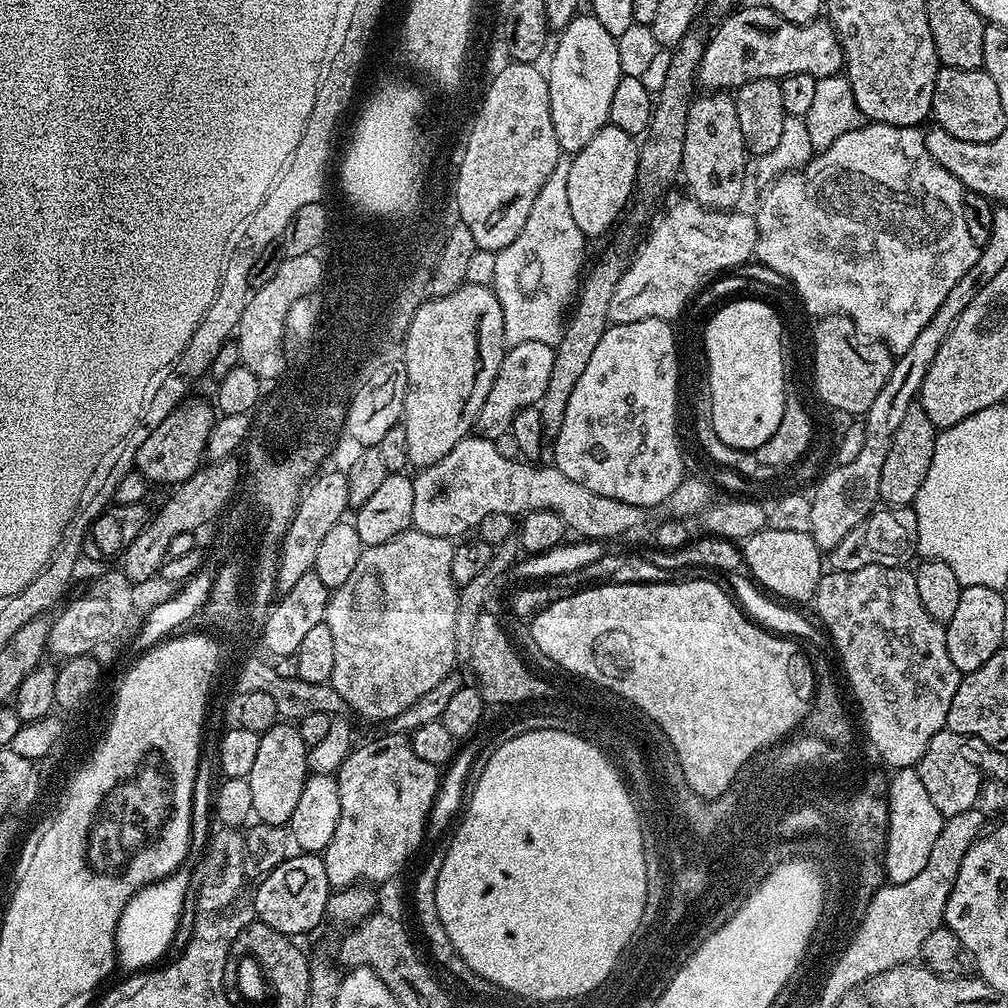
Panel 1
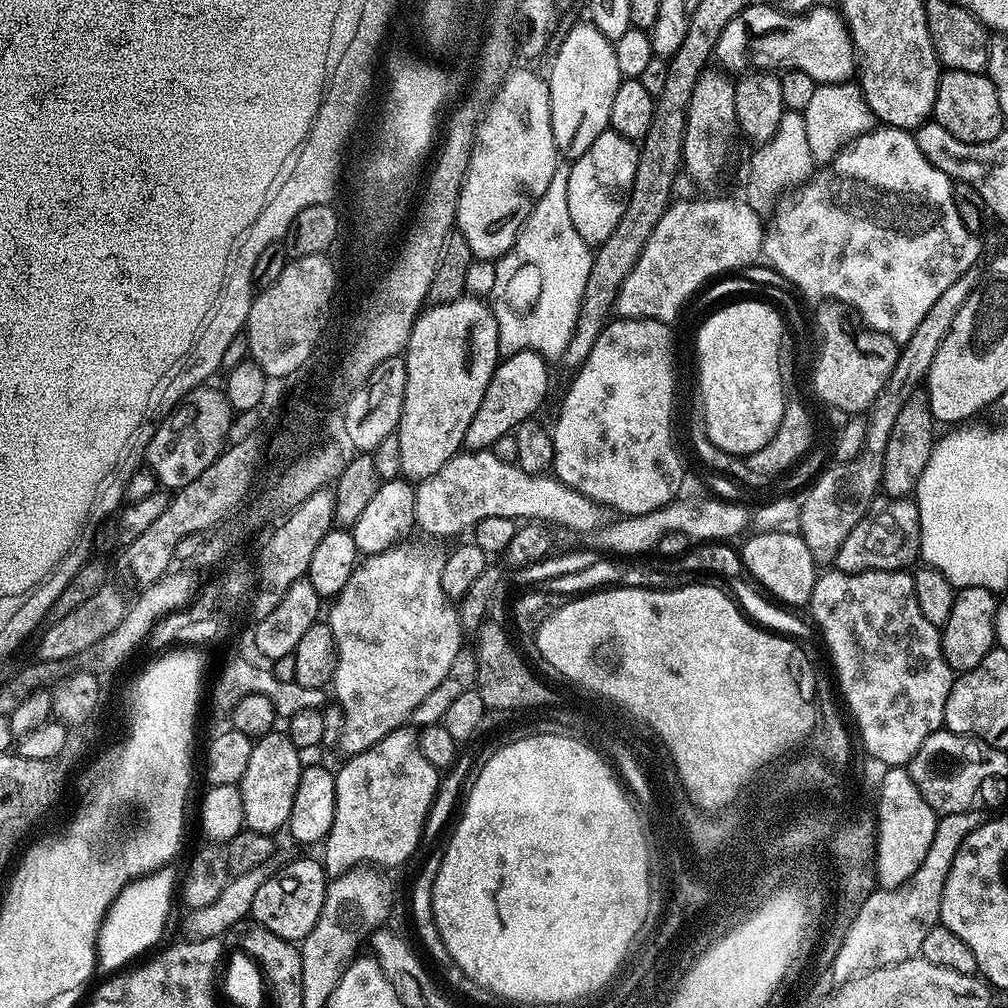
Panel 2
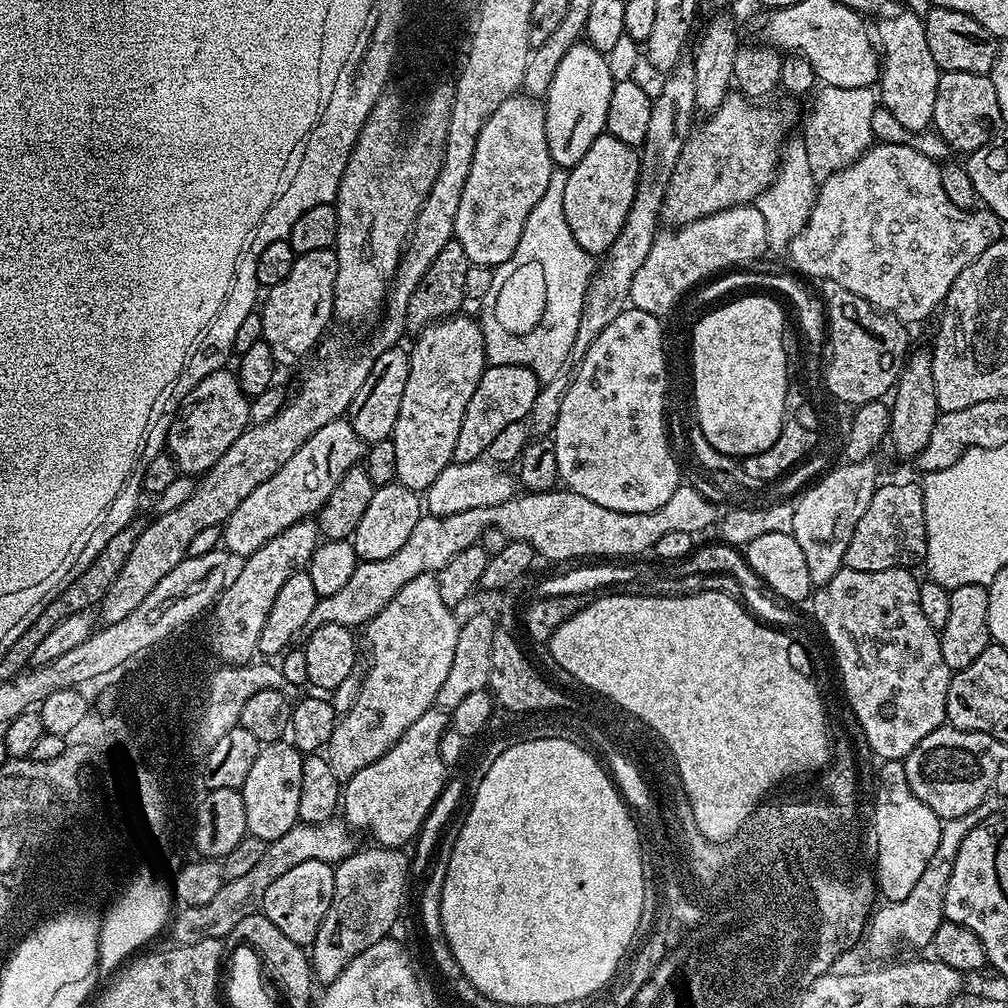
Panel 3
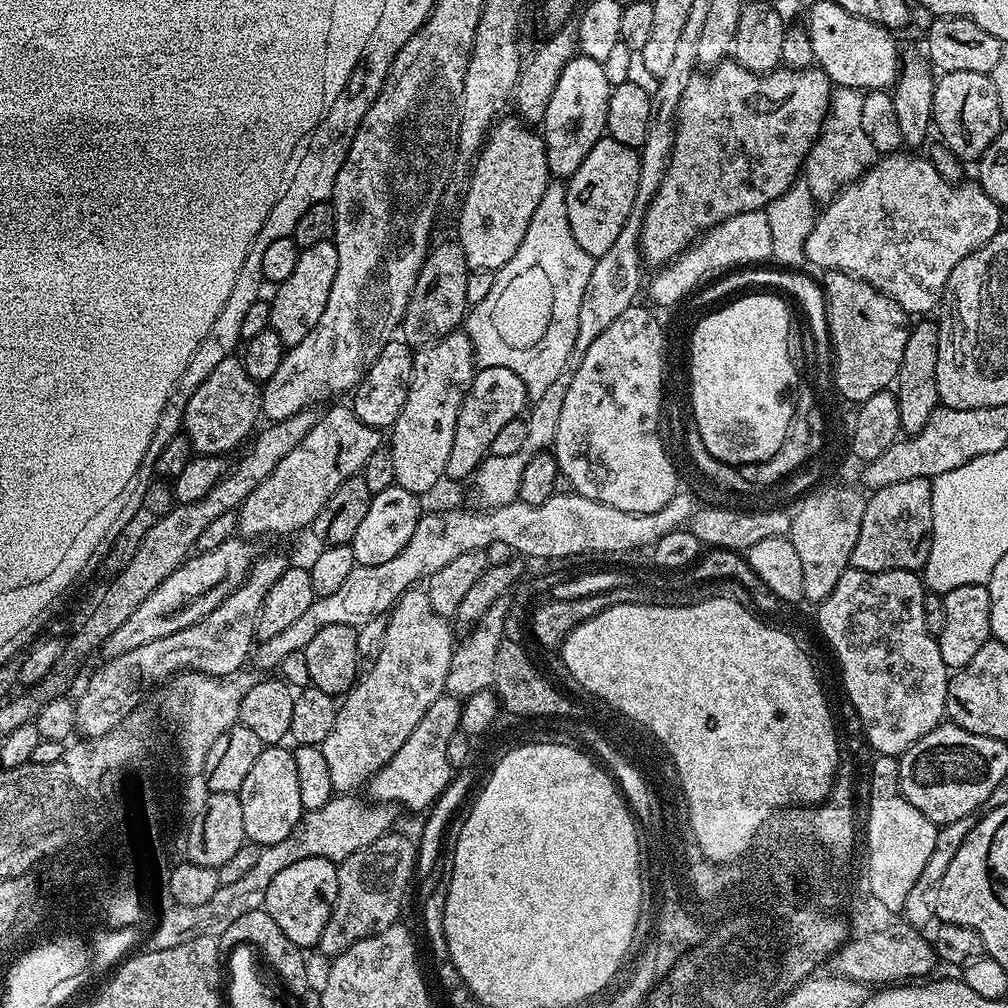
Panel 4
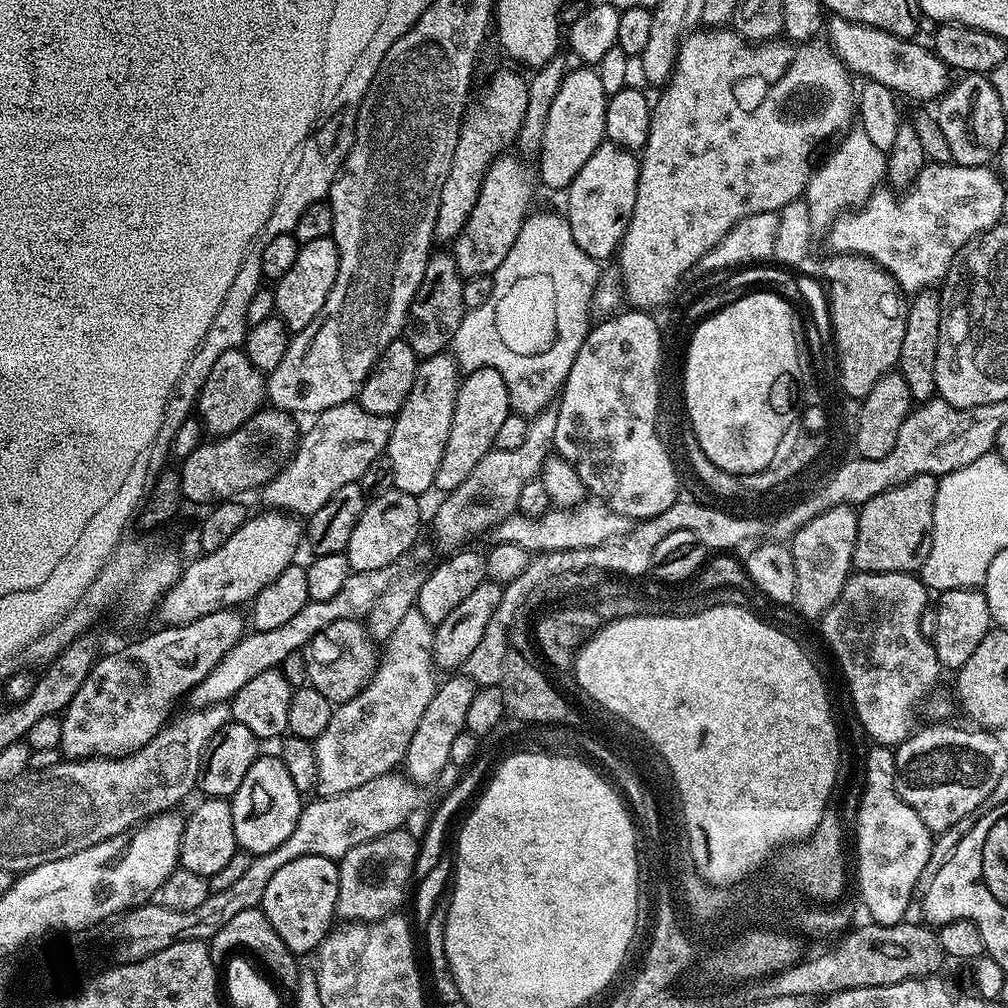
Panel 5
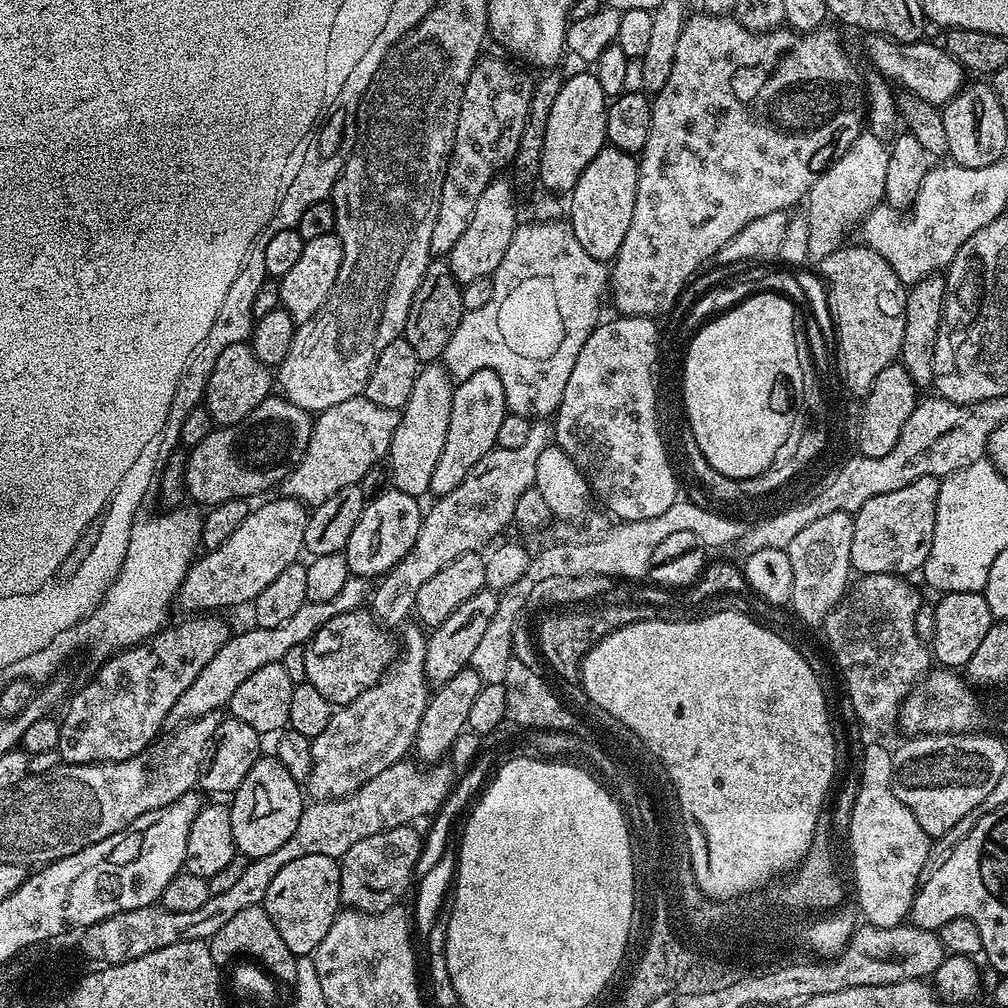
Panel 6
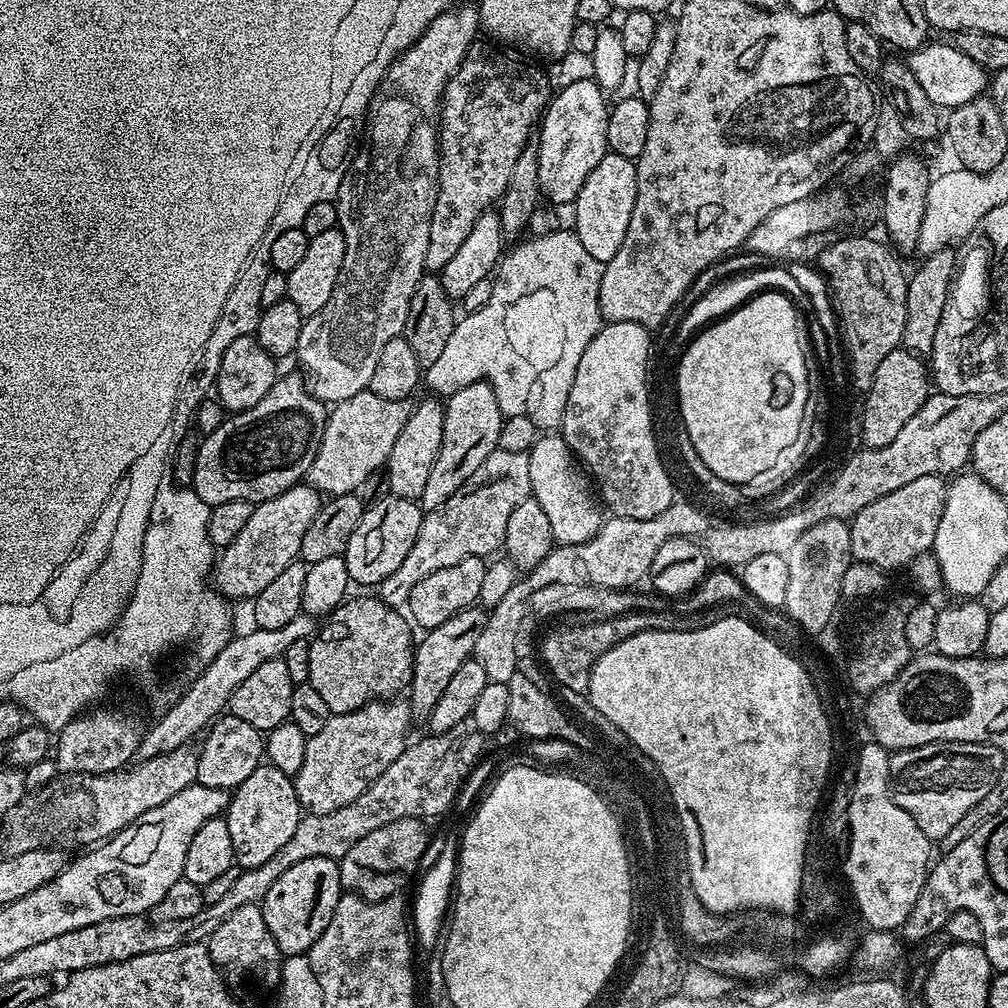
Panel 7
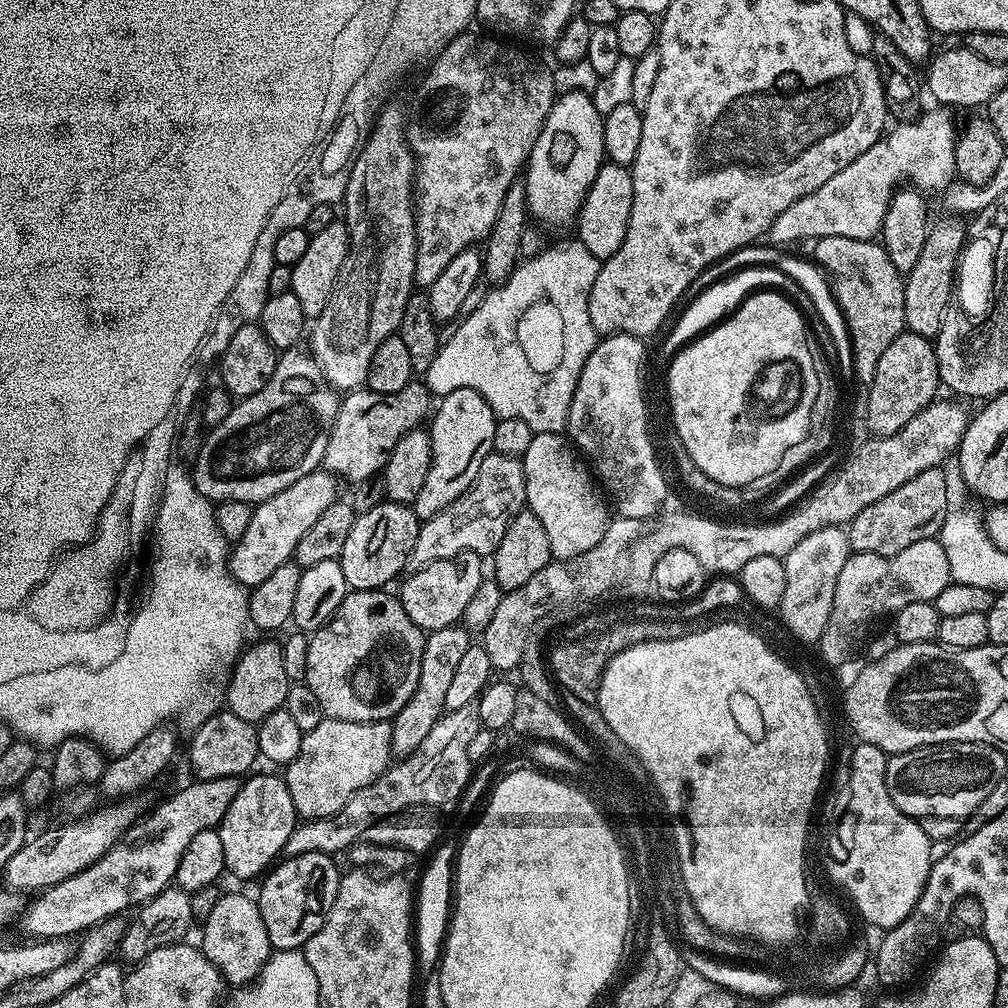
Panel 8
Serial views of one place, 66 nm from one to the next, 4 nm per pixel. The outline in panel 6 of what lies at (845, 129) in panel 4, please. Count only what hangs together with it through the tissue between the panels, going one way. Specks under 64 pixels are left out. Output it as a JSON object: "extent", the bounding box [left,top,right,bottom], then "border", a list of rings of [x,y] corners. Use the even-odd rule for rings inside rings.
{"extent":[806,132,889,265],"border":[[[862,132],[847,151],[839,153],[827,168],[816,177],[808,191],[806,219],[808,221],[808,252],[806,262],[819,265],[823,258],[843,245],[844,229],[861,225],[869,213],[883,203],[889,147],[881,138]]]}

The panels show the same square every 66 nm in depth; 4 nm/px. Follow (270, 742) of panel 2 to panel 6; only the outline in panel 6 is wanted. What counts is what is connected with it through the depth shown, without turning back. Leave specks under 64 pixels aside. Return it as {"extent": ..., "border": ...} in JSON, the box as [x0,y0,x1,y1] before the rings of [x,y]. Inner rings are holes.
{"extent":[231,754,306,858],"border":[[[272,754],[261,755],[254,762],[250,774],[242,778],[231,800],[236,851],[249,858],[265,856],[278,850],[278,846],[282,846],[282,842],[294,834],[294,826],[298,826],[298,818],[306,807],[306,796],[301,785],[290,778],[286,766],[282,766],[282,762]]]}

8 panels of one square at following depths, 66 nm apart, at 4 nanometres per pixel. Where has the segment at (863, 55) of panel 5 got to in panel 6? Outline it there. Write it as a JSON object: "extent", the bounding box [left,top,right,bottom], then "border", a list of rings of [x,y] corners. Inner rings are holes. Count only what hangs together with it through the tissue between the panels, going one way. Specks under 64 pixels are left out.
{"extent":[867,34,966,106],"border":[[[875,34],[869,35],[867,40],[871,67],[893,85],[901,84],[899,87],[903,91],[913,92],[926,102],[943,106],[955,98],[966,83],[966,69],[949,52],[944,51],[939,43],[899,44],[896,40],[889,40],[887,36]]]}

